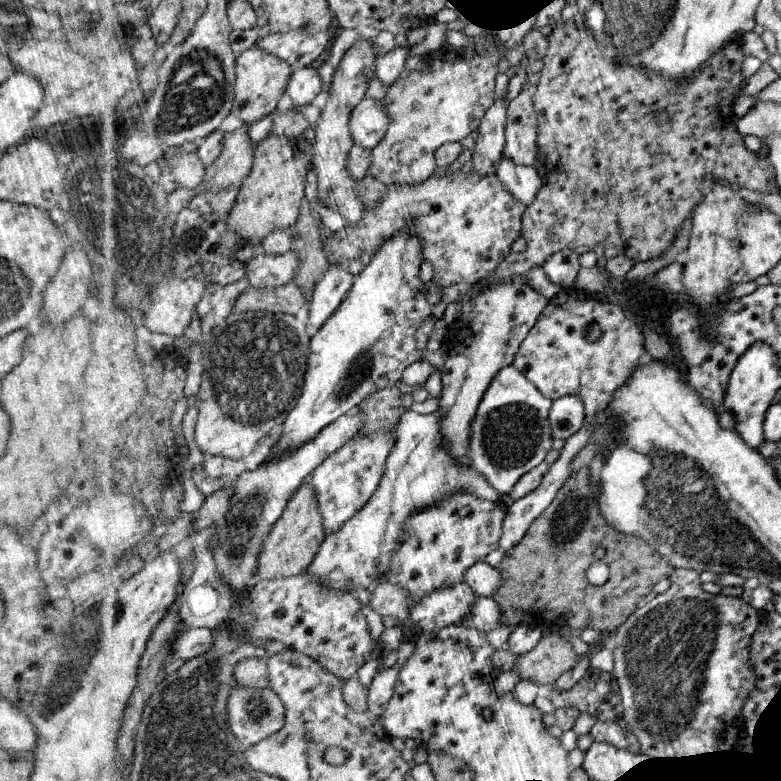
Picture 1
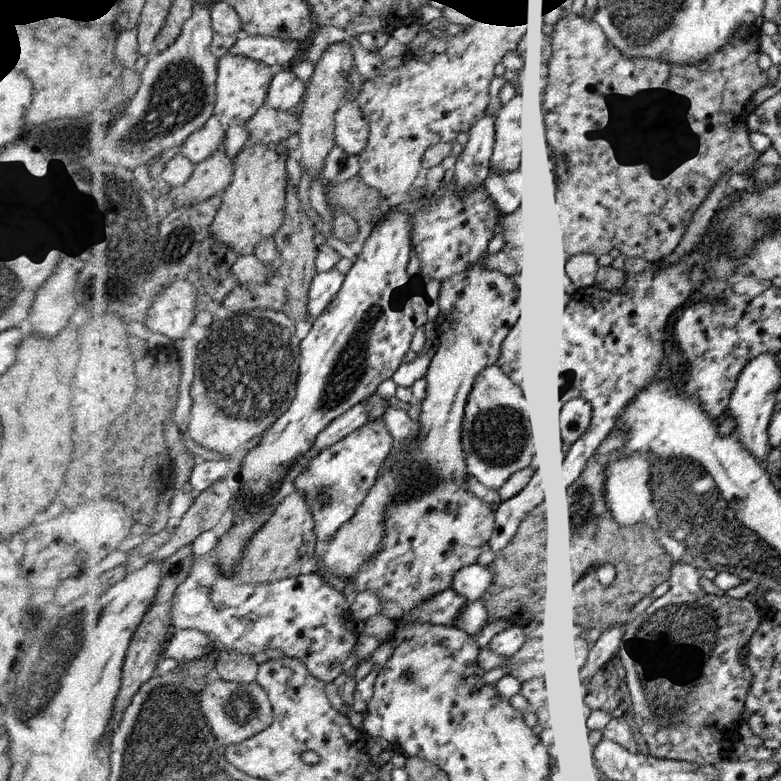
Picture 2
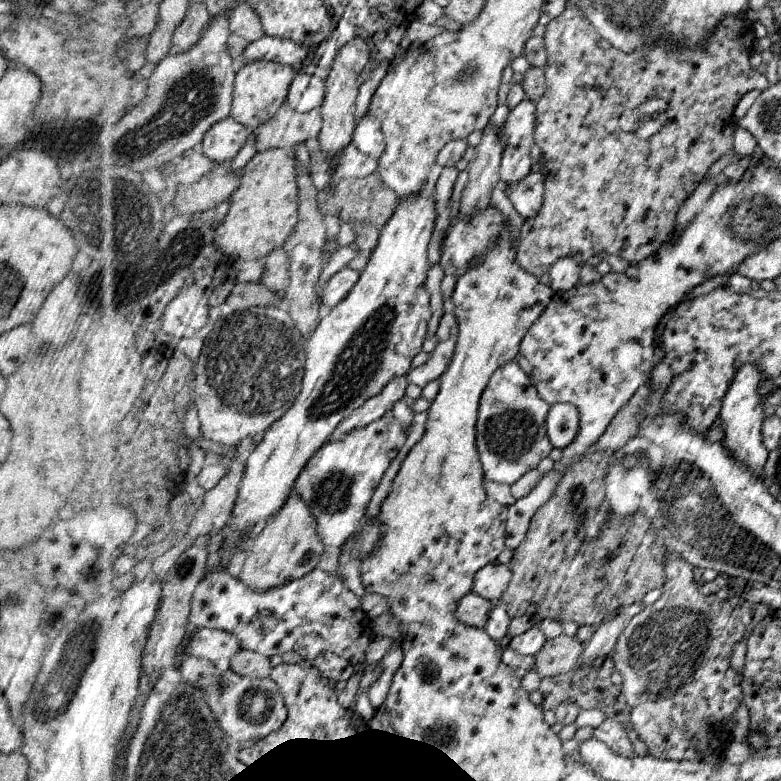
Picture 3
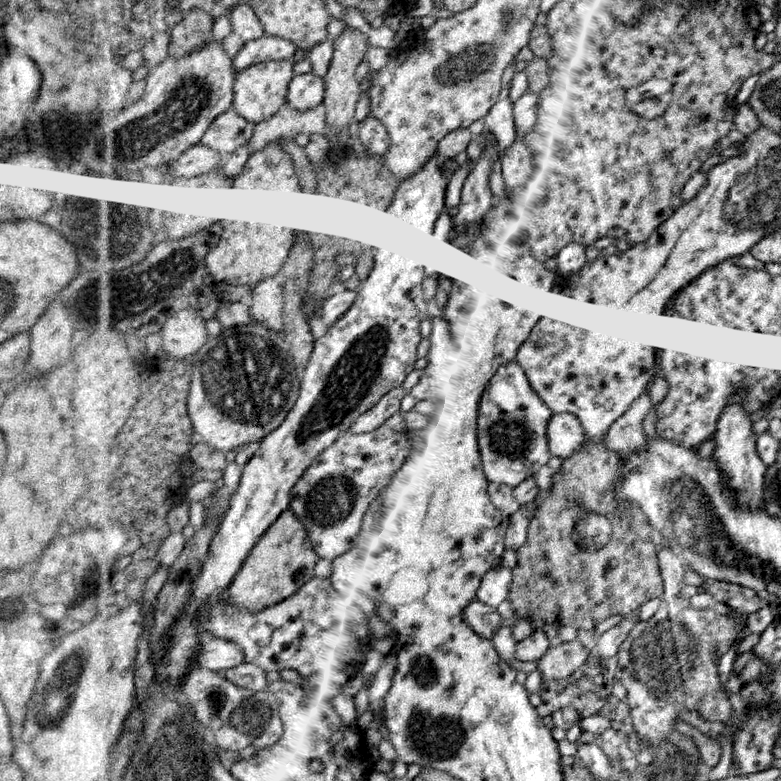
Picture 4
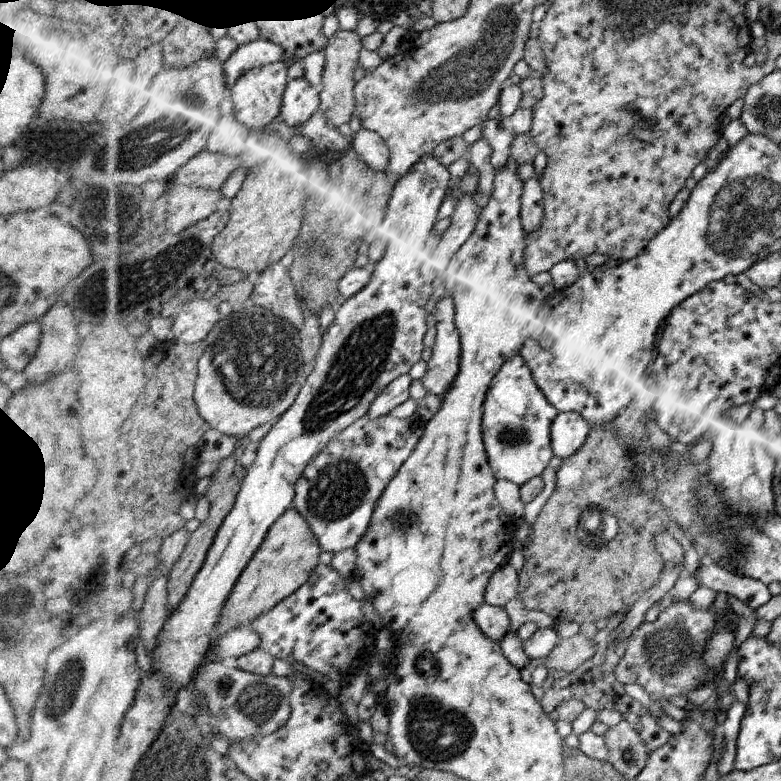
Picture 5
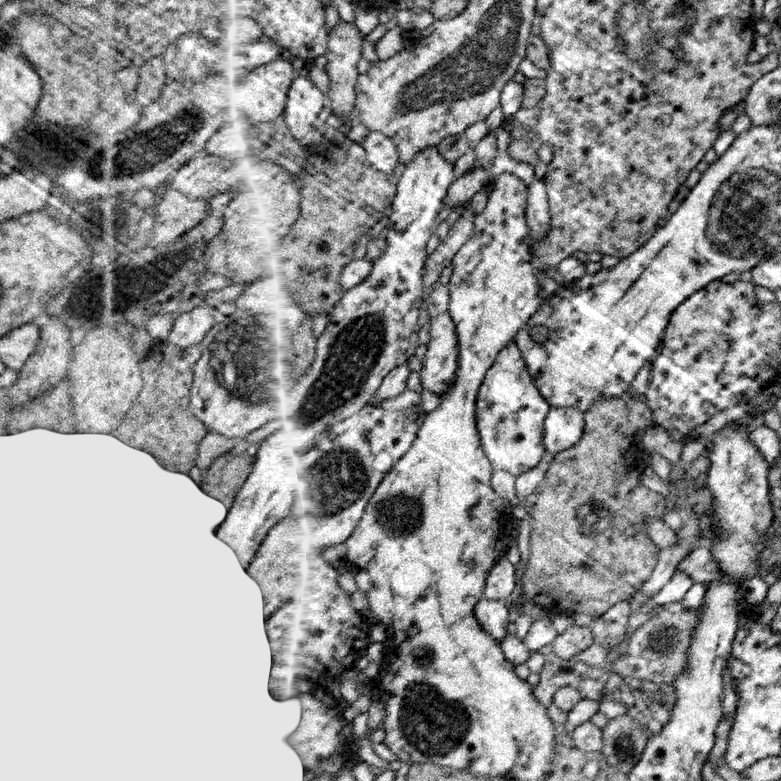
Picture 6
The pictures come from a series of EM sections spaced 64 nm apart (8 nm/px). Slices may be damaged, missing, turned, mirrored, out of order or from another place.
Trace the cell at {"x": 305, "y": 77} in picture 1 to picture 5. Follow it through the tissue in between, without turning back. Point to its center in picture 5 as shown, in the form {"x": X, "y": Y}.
{"x": 302, "y": 101}

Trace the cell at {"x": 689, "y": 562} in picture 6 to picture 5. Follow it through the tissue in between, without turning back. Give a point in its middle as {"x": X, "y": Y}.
{"x": 754, "y": 594}

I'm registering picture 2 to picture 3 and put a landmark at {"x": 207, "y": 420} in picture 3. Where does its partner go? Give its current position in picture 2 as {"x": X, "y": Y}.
{"x": 201, "y": 420}

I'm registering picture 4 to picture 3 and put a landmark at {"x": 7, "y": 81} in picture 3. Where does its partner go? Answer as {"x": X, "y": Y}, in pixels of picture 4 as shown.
{"x": 8, "y": 74}

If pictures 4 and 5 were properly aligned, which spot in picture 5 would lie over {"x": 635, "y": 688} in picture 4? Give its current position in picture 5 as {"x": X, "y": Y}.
{"x": 640, "y": 681}

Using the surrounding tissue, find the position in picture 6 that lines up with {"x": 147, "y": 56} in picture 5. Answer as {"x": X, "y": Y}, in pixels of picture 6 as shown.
{"x": 151, "y": 63}

